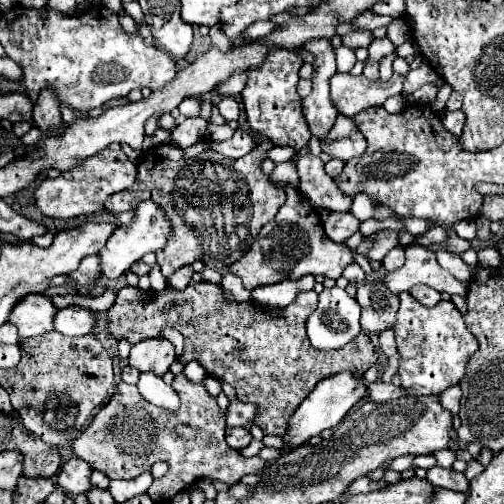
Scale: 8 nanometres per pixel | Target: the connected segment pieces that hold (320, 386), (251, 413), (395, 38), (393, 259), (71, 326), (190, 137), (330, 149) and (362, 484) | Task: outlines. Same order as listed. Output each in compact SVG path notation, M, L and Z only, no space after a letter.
M341 371L327 379L321 379L289 421L289 431L285 435L285 443L287 443L285 451L291 451L293 447L307 443L313 435L319 435L325 429L335 429L339 425L339 421L351 411L351 407L357 405L359 401L363 401L365 397L367 397L367 383L359 375Z
M233 399L229 403L229 409L227 409L225 417L227 417L227 425L231 425L231 427L241 425L243 427L247 421L253 421L255 419L255 405Z
M398 18L386 26L387 37L391 40L395 47L399 47L399 45L410 40L411 29L408 27L408 24Z
M399 247L399 249L391 249L391 253L387 253L387 257L383 259L383 267L387 271L395 271L399 267L403 267L405 263L405 249Z
M63 307L55 315L55 331L69 335L69 337L83 337L93 335L97 319L91 315L91 309L85 307Z
M193 117L193 119L183 119L175 131L173 131L173 143L179 147L191 147L199 139L203 139L207 129L207 121L203 117Z
M337 115L335 125L329 129L327 137L321 141L323 153L341 161L349 161L353 157L363 155L365 147L367 147L365 137L357 129L355 121L343 115Z
M359 477L345 493L349 493L349 495L355 495L355 493L367 493L367 491L375 491L386 487L388 484L383 479L378 482L374 482L369 477Z

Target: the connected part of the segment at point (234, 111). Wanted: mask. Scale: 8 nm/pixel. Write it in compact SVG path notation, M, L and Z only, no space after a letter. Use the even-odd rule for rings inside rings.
M225 97L223 101L217 103L217 107L219 107L219 113L221 113L227 121L237 121L237 119L239 119L241 107L239 107L237 99L233 99L233 97Z

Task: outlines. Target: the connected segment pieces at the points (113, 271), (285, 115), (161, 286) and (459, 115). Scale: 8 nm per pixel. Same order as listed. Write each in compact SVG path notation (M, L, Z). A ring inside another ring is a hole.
M143 201L143 203L139 203L133 213L135 213L133 221L129 225L119 225L113 231L113 235L109 237L107 245L103 247L103 253L99 253L103 275L109 277L109 279L121 277L145 253L157 253L157 251L161 251L167 245L167 241L171 239L171 223L169 223L165 211L155 201Z
M297 51L271 53L271 57L267 57L267 61L255 69L255 73L247 73L247 87L241 93L251 131L257 133L259 139L267 139L273 145L291 145L297 151L311 139L311 131L301 109L301 97L295 89L301 63L303 61L297 57Z
M157 265L151 267L149 277L151 277L151 289L153 289L155 293L160 293L167 287L167 281L165 281L165 277L159 273L159 267L157 267Z
M445 111L443 113L443 125L447 131L451 131L453 135L461 137L461 131L463 131L463 125L465 125L465 113L463 111Z

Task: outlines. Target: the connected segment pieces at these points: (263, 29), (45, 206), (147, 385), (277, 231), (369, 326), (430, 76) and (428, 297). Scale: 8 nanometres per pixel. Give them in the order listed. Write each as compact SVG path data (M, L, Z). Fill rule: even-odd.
M255 21L253 25L249 25L241 37L245 39L255 39L255 37L265 37L265 33L271 33L271 29L275 29L275 23L271 21Z
M105 149L95 153L93 157L87 157L81 165L69 171L61 171L59 177L55 179L45 177L35 189L35 205L41 209L45 217L51 217L51 219L65 219L65 213L67 213L67 219L93 215L103 209L103 201L109 195L131 187L131 183L135 183L135 175L137 175L137 167L125 157L123 151Z
M141 373L139 375L139 393L153 405L159 405L159 407L165 407L165 409L179 409L179 397L177 393L157 375L153 373Z
M285 187L287 201L257 235L251 249L235 261L229 271L241 277L245 289L253 289L257 285L271 285L285 279L301 279L303 275L323 275L331 279L339 279L343 269L349 263L355 263L353 251L343 243L333 243L325 231L323 221L317 209L311 205L307 197L301 195L295 187Z
M367 281L359 285L355 299L363 309L361 329L365 333L381 333L395 325L399 297L391 293L381 281Z
M423 63L419 69L407 73L405 83L403 83L403 93L411 95L413 91L417 91L417 89L419 89L421 85L425 85L425 83L431 83L431 85L437 87L437 77L439 77L439 75L437 75L427 63Z
M415 285L409 293L411 293L411 297L415 301L419 301L425 307L433 307L433 305L437 305L441 301L441 295L435 289L427 287L427 285Z

